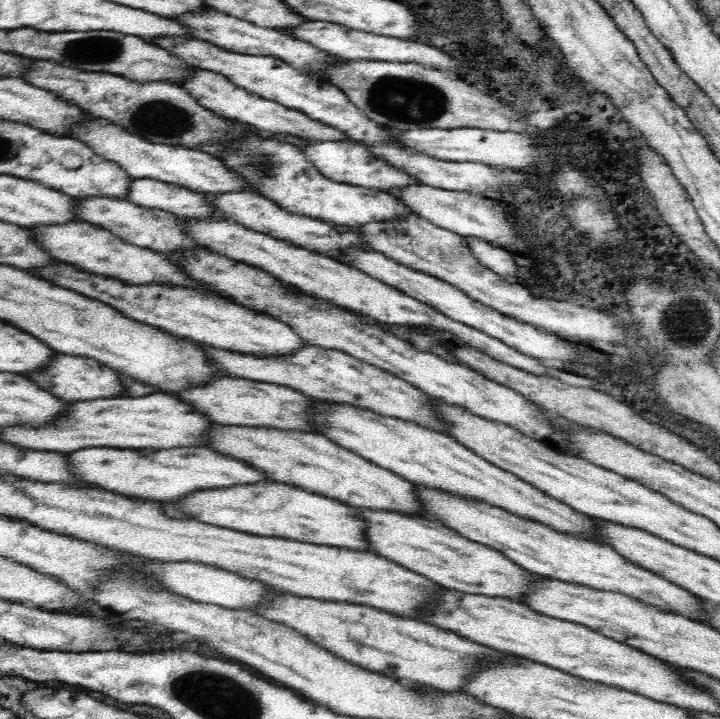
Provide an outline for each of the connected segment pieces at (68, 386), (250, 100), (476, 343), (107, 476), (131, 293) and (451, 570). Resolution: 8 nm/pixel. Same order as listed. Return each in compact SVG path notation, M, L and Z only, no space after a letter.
M58 356L52 368L44 374L32 374L34 382L38 382L40 387L58 398L64 398L68 402L84 402L84 400L96 400L96 398L124 398L128 396L128 390L120 382L120 378L104 366L98 366L94 360L82 360L82 358L72 358L72 356Z
M197 69L196 72L192 70L192 76L188 76L188 78L184 80L184 86L182 87L184 87L193 98L196 98L198 104L202 104L206 109L212 110L223 117L248 123L261 131L267 132L268 135L278 132L284 136L292 136L310 141L336 139L346 139L349 141L349 138L344 136L339 130L324 126L321 122L310 120L305 114L297 110L290 110L285 106L256 97L256 94L248 93L246 90L234 86L222 74L204 69Z
M208 218L208 220L202 220L202 222L194 222L194 224L186 222L186 231L199 246L204 246L226 258L258 266L258 269L276 276L278 280L297 286L306 294L326 300L332 305L336 304L338 307L376 319L382 323L409 325L410 327L425 326L425 328L431 328L435 333L447 332L458 340L465 342L474 350L493 358L496 362L507 364L512 368L523 370L540 378L542 376L553 376L552 365L549 363L522 354L519 350L504 344L497 338L484 334L481 330L473 329L463 322L452 320L438 310L426 306L424 302L418 302L416 298L410 298L408 294L404 294L404 292L400 292L400 290L396 290L396 288L392 288L384 282L378 282L376 278L372 278L372 276L368 276L368 274L364 274L364 272L360 272L352 266L334 262L330 258L322 258L323 255L292 246L284 241L278 241L266 234L248 230L235 222L228 222L226 219Z
M89 447L68 456L71 458L71 468L79 478L84 478L89 484L100 485L106 491L140 500L168 502L204 490L274 482L268 474L254 466L206 447L175 450L108 450L106 447Z
M67 263L60 272L54 270L54 274L56 274L54 284L58 286L64 286L80 294L86 294L90 298L102 300L118 308L128 318L152 324L173 335L218 350L254 358L284 358L309 345L292 327L268 314L248 312L245 307L240 308L240 304L238 306L226 304L224 300L204 296L198 292L170 288L170 286L122 286L120 282L112 282L100 276L96 278L96 276L78 272Z
M358 509L368 521L368 541L370 551L390 559L429 580L445 590L455 590L462 594L479 594L488 598L503 598L510 602L526 605L528 592L539 582L539 576L518 566L511 558L506 557L499 550L494 550L479 542L474 542L448 528L438 520L422 519L420 517L406 517L391 511L368 511Z

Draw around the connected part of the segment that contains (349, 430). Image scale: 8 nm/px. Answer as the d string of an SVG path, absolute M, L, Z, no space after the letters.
M314 401L314 421L326 427L324 434L330 441L412 482L418 488L441 490L450 496L484 503L504 510L516 518L539 522L560 534L569 534L580 540L595 542L598 546L610 547L608 537L600 531L598 521L594 517L581 514L573 510L572 506L550 498L536 486L517 478L516 474L492 465L476 452L458 443L455 438L436 434L411 422L386 418L370 410L360 410L355 406Z

